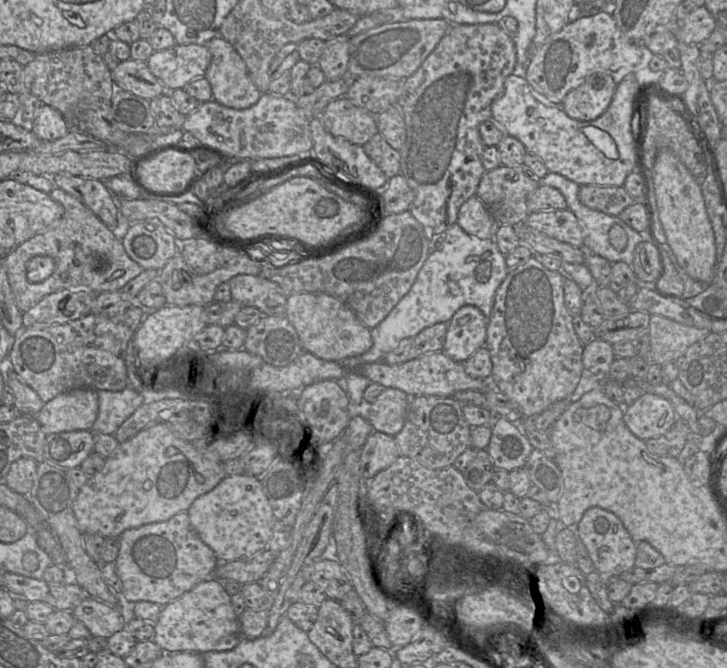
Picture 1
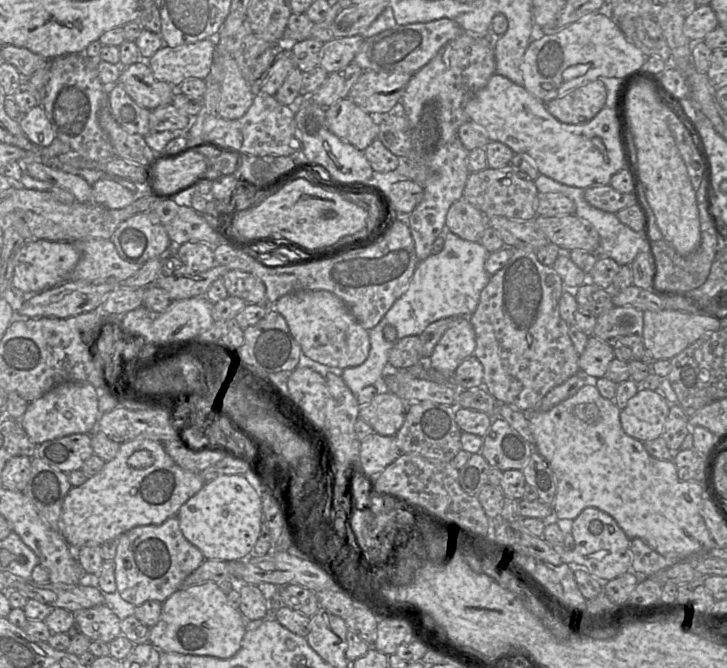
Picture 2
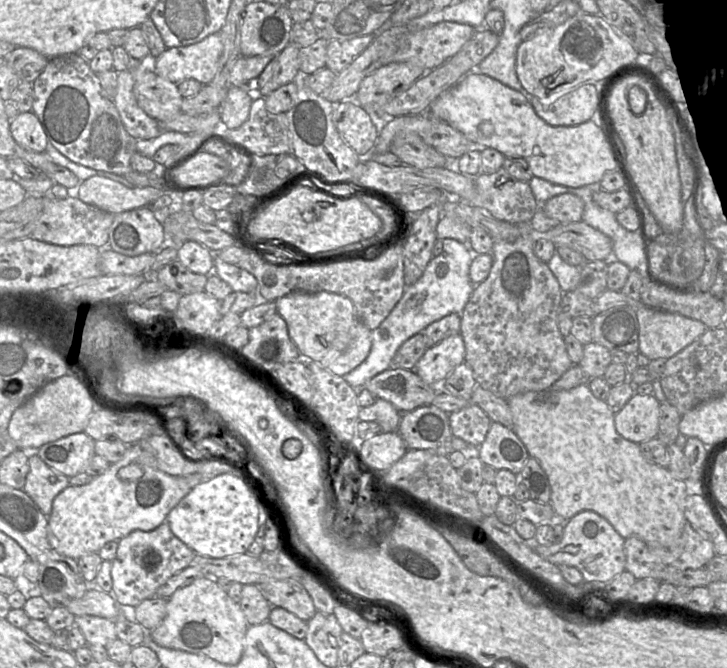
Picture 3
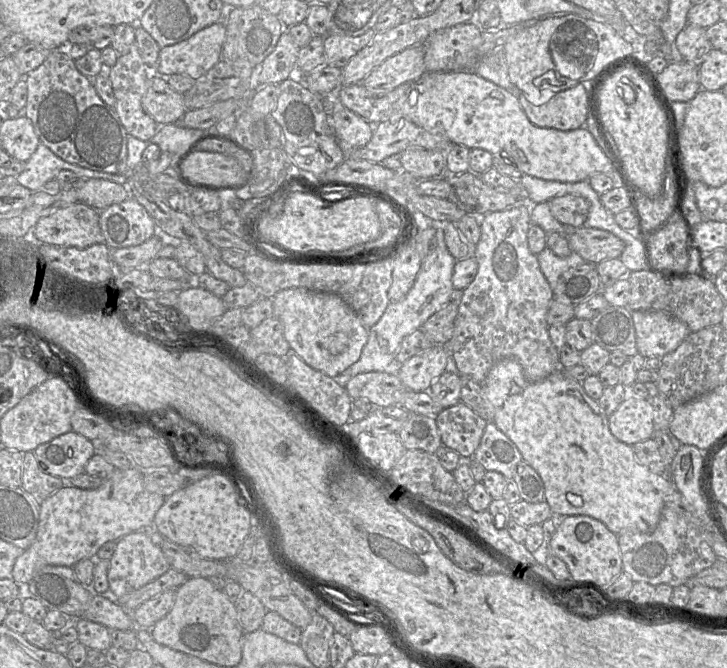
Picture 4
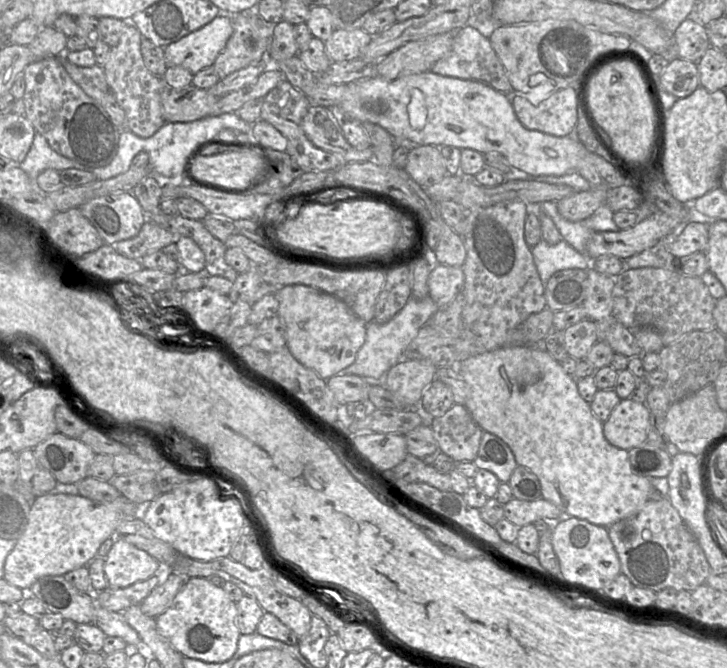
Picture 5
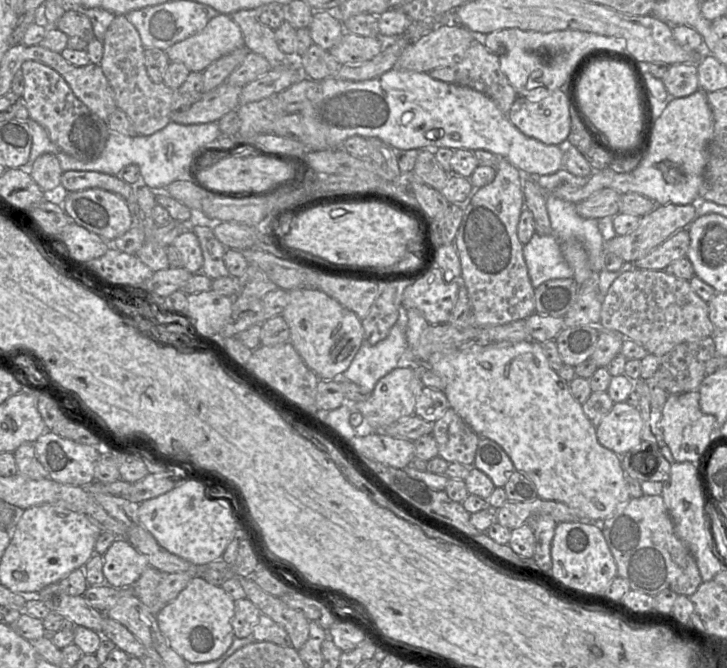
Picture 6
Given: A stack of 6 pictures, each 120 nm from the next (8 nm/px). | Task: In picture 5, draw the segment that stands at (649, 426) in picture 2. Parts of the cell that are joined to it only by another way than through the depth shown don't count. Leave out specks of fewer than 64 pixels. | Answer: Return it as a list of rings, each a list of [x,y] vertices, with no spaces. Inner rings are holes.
[[[621,399],[603,423],[603,434],[613,446],[630,450],[647,440],[650,410],[646,403]]]

